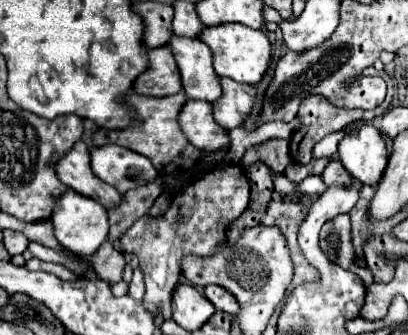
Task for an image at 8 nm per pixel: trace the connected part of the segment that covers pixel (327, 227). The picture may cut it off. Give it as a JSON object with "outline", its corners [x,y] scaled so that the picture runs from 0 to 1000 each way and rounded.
{"outline":[[[833,639],[789,675],[784,740],[819,788],[833,788],[833,800],[853,800],[858,812],[873,812],[892,848],[907,854],[917,842],[912,812],[873,788],[873,752],[863,740],[853,639]]]}

